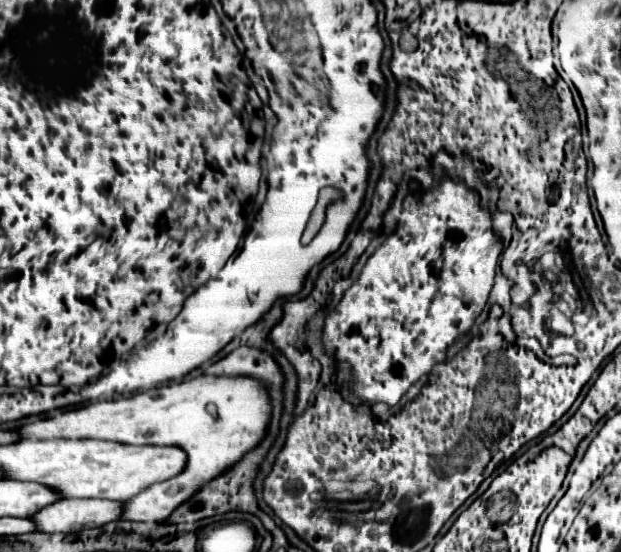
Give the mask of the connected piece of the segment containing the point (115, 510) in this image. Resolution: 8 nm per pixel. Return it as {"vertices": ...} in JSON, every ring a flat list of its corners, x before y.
{"vertices":[[101,498,89,500,59,500,31,518,37,522,39,532,71,532,77,526,85,528,101,528,109,522,117,520,121,510,121,502,109,502]]}

